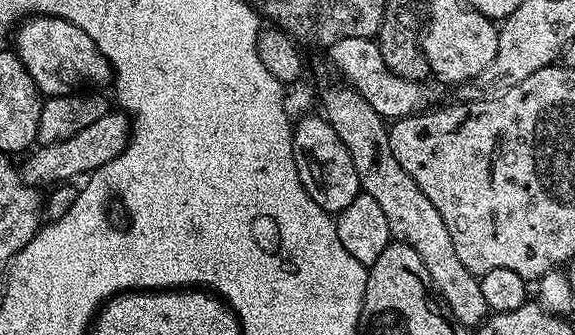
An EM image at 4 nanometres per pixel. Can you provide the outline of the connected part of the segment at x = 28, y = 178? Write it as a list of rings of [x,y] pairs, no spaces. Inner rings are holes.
[[[124,112],[104,113],[102,117],[95,119],[95,123],[83,127],[83,131],[75,131],[75,135],[71,135],[67,139],[52,141],[49,145],[34,148],[24,158],[24,160],[26,159],[25,166],[22,164],[19,172],[25,178],[25,184],[34,187],[42,187],[41,185],[49,187],[54,183],[72,182],[77,179],[73,177],[79,176],[80,173],[88,175],[94,173],[99,167],[111,163],[111,159],[115,159],[115,155],[119,155],[125,150],[130,132],[131,121]]]

